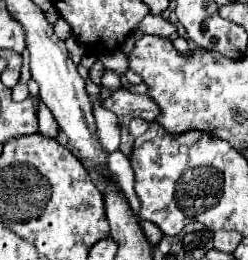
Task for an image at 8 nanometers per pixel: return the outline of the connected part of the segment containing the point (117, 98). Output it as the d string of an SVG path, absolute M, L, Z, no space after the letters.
M127 90L113 92L107 100L99 101L107 110L113 110L121 120L123 118L143 118L153 122L159 116L159 106L147 94L133 94Z

